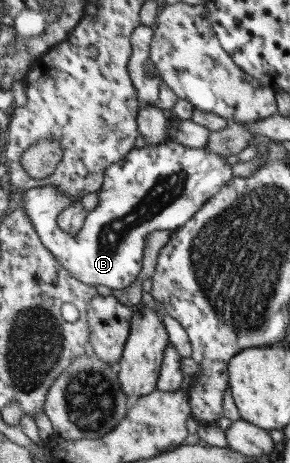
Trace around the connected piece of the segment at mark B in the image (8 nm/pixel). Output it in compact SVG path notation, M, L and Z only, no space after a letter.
M171 140L162 145L134 148L107 169L98 204L88 213L79 235L63 231L58 225L58 214L74 204L58 187L44 185L25 190L19 205L24 205L40 239L64 269L88 285L122 289L132 285L142 273L144 245L150 233L156 229L175 231L188 223L204 202L232 178L231 165L224 159L206 146L191 148Z

